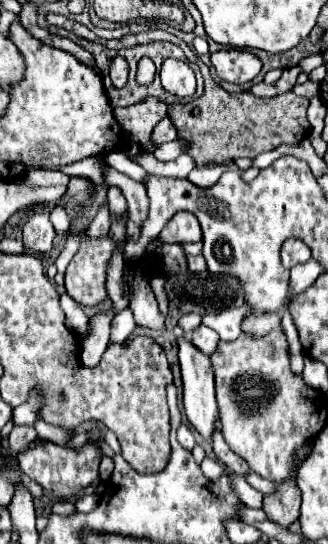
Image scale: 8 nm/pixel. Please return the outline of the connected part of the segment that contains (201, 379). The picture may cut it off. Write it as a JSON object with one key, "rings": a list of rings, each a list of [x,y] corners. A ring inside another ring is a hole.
{"rings":[[[180,338],[178,340],[180,352],[180,368],[182,368],[182,404],[184,404],[184,412],[188,422],[200,432],[200,436],[204,440],[212,440],[212,434],[216,430],[216,420],[218,420],[218,408],[216,408],[216,398],[214,398],[214,380],[212,380],[212,364],[208,360],[208,356],[196,352],[196,348],[192,348],[192,342]]]}

